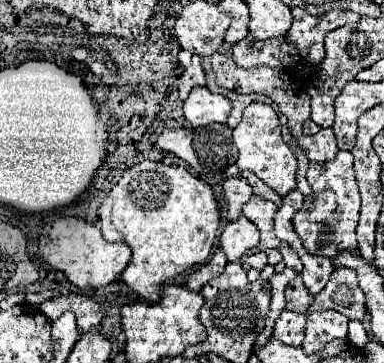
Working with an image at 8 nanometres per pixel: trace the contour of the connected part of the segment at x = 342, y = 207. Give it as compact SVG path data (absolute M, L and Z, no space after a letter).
M339 150L337 156L325 164L309 164L307 182L311 188L321 188L305 198L301 210L293 216L293 230L303 242L303 248L313 256L325 256L337 266L337 256L345 250L357 252L355 226L359 220L359 188L353 172L353 154Z

